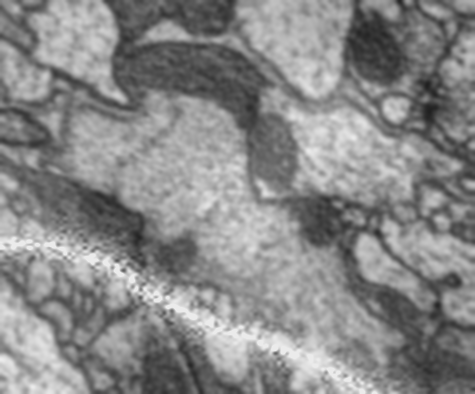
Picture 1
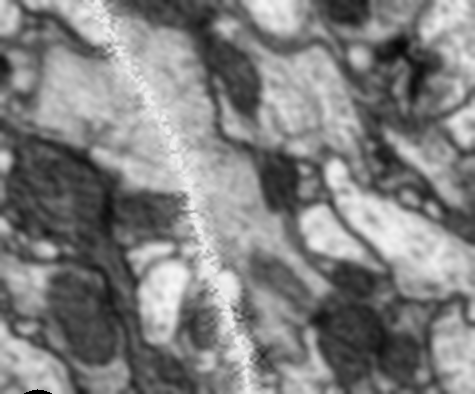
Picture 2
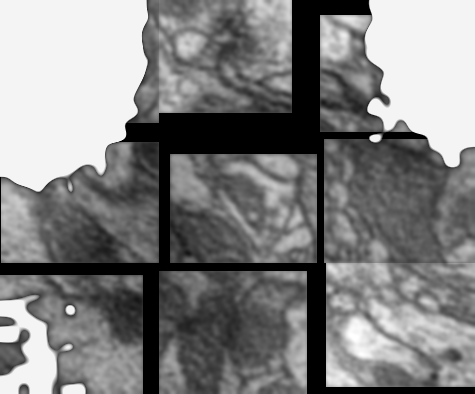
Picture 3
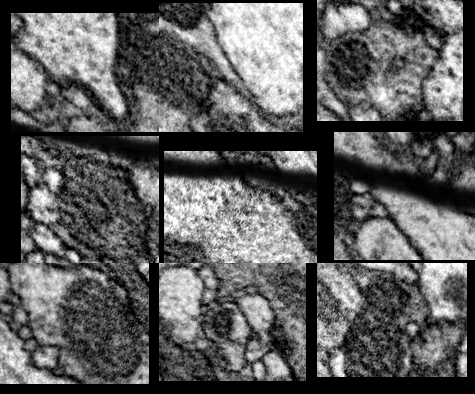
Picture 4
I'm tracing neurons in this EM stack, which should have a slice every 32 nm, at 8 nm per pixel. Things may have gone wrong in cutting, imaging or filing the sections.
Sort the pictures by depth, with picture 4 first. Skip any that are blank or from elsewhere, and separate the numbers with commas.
4, 2, 3, 1

